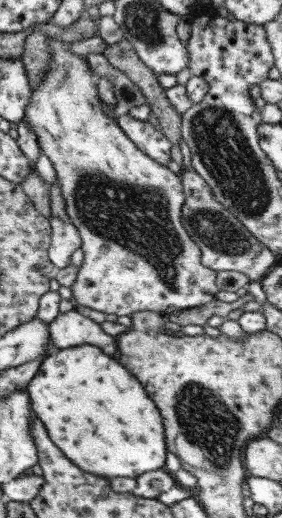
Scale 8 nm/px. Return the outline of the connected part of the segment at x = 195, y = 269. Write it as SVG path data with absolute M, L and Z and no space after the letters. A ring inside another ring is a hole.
M51 38L48 39L48 52L50 53L48 68L41 74L41 81L37 83L37 87L33 87L31 97L21 120L33 131L41 153L51 162L56 173L56 182L59 184L61 195L63 196L65 211L68 217L67 220L77 229L80 237L80 249L84 260L78 267L75 281L70 287L74 299L70 301L74 305L82 305L101 313L121 317L121 315L129 316L138 311L153 311L164 315L166 313L173 314L174 311L200 308L201 305L205 305L205 303L216 299L216 293L219 291L217 286L215 286L215 282L213 282L216 272L201 265L200 249L196 243L193 243L193 240L183 230L180 223L180 209L184 202L184 197L179 175L174 174L167 166L153 161L153 159L147 157L142 151L139 151L127 135L121 131L115 119L103 113L99 106L101 100L97 96L97 89L95 89L98 79L96 75L93 75L85 57L72 53L67 42L52 40Z

